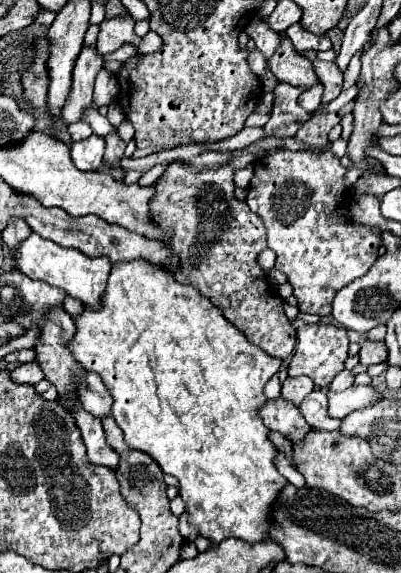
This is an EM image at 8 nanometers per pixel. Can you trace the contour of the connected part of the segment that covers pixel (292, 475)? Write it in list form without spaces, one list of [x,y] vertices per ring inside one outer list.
[[[280,453],[280,459],[276,459],[276,465],[278,465],[278,471],[280,471],[280,473],[282,473],[294,487],[304,487],[304,485],[306,485],[304,477],[302,477],[290,463],[286,463],[284,453]]]

